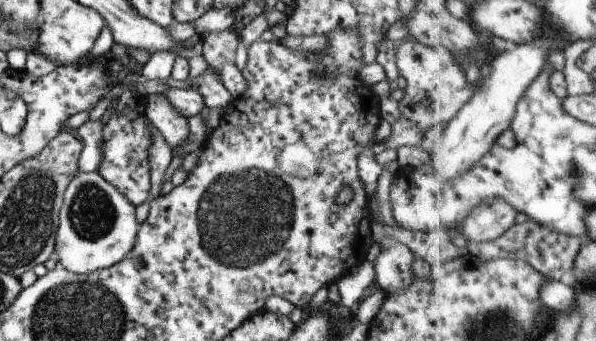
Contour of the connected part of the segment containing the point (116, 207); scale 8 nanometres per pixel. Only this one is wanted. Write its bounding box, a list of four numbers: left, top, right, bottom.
[54,171,141,274]

